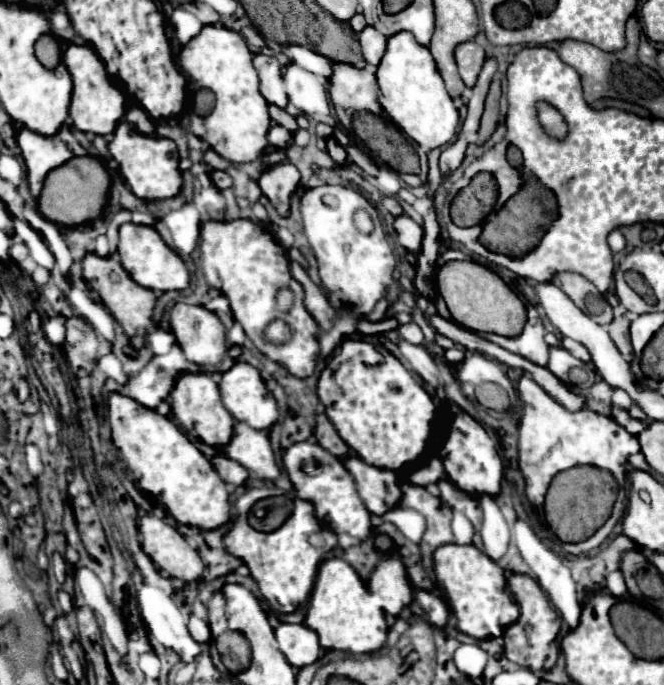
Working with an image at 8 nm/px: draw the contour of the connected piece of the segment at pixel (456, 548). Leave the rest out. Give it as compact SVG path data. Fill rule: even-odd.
M445 544L435 550L435 578L439 586L445 590L451 612L457 618L457 628L477 640L503 636L505 628L519 620L519 606L511 598L507 590L505 572L499 564L493 564L489 556L485 556L473 544Z

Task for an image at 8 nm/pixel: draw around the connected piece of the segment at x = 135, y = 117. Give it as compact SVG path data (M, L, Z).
M137 106L129 108L127 114L125 114L125 120L133 128L137 128L141 134L147 134L147 136L153 136L155 134L155 122L149 120L149 116L145 116L145 110L143 108L137 108Z

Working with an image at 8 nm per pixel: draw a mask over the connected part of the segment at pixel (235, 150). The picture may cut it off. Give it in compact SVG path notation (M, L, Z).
M209 24L209 26L203 26L201 32L189 40L189 44L183 46L181 54L179 54L179 66L183 70L183 74L189 78L191 86L197 90L197 88L209 88L213 94L215 94L215 108L211 110L211 114L207 116L197 116L193 114L191 116L191 132L195 136L199 136L201 140L205 140L217 154L221 154L223 158L231 160L231 162L251 162L251 160L257 160L263 150L267 148L267 130L269 130L269 112L267 112L267 102L265 98L261 96L259 92L259 78L257 78L257 72L251 64L251 58L253 54L249 52L245 40L241 34L221 26L221 24Z

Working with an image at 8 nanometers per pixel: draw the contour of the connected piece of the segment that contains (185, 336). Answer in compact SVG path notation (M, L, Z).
M175 304L171 310L171 330L177 338L177 344L185 352L187 360L199 366L209 366L209 364L219 364L227 352L227 338L225 338L225 328L217 314L209 312L203 306L189 306L189 304Z

